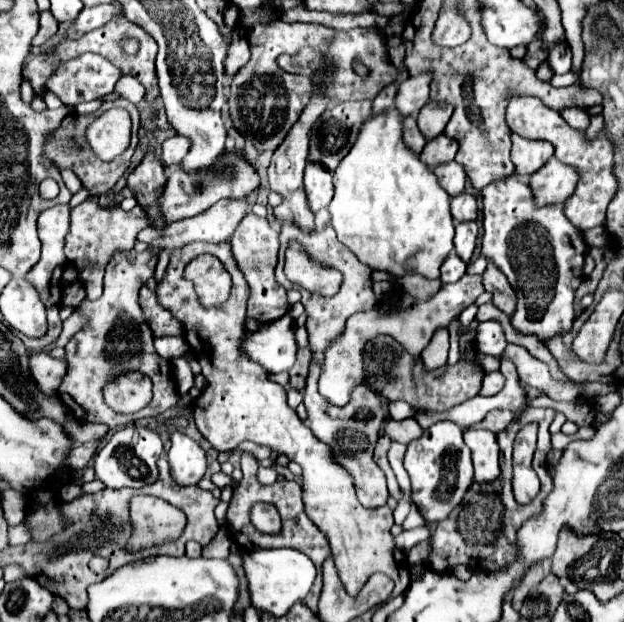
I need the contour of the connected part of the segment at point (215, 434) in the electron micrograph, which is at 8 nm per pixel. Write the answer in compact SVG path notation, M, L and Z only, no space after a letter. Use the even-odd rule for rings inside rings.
M191 242L181 250L173 250L169 266L163 280L157 284L157 300L167 306L169 312L183 324L185 338L193 346L197 360L201 364L207 386L203 394L193 402L193 418L199 432L217 448L219 452L233 450L239 442L251 440L261 446L271 448L275 454L285 454L289 460L303 468L303 504L311 522L329 540L335 568L341 584L349 594L357 594L367 578L375 572L387 574L395 582L393 596L403 594L409 588L409 566L405 566L405 556L395 546L391 534L393 510L389 506L365 508L359 504L353 488L353 478L349 478L343 466L333 462L333 450L329 450L289 408L285 388L277 382L267 380L267 370L259 364L247 362L241 352L241 340L245 338L245 310L247 310L249 286L239 272L229 244L203 244ZM199 254L217 256L227 272L233 276L231 298L217 308L203 308L197 302L193 286L183 280L183 268Z

